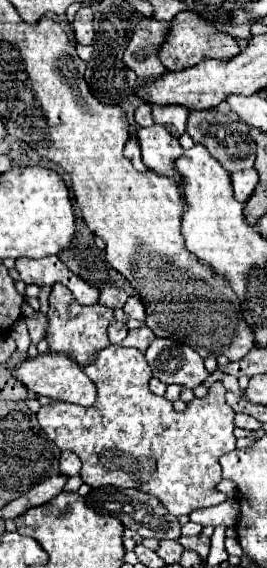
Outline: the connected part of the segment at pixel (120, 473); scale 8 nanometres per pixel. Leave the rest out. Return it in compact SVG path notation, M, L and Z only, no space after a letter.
M109 346L97 354L97 362L85 366L85 374L97 386L95 404L83 408L69 402L53 402L43 406L37 414L43 432L61 448L73 450L81 462L81 478L93 488L117 486L117 488L137 488L161 500L161 504L177 518L189 516L193 510L215 506L227 500L223 492L217 490L221 478L219 458L235 448L233 436L233 408L225 402L225 388L221 382L213 382L205 398L193 398L183 412L175 412L171 402L163 396L155 396L149 390L151 370L145 356L139 350L125 346Z

